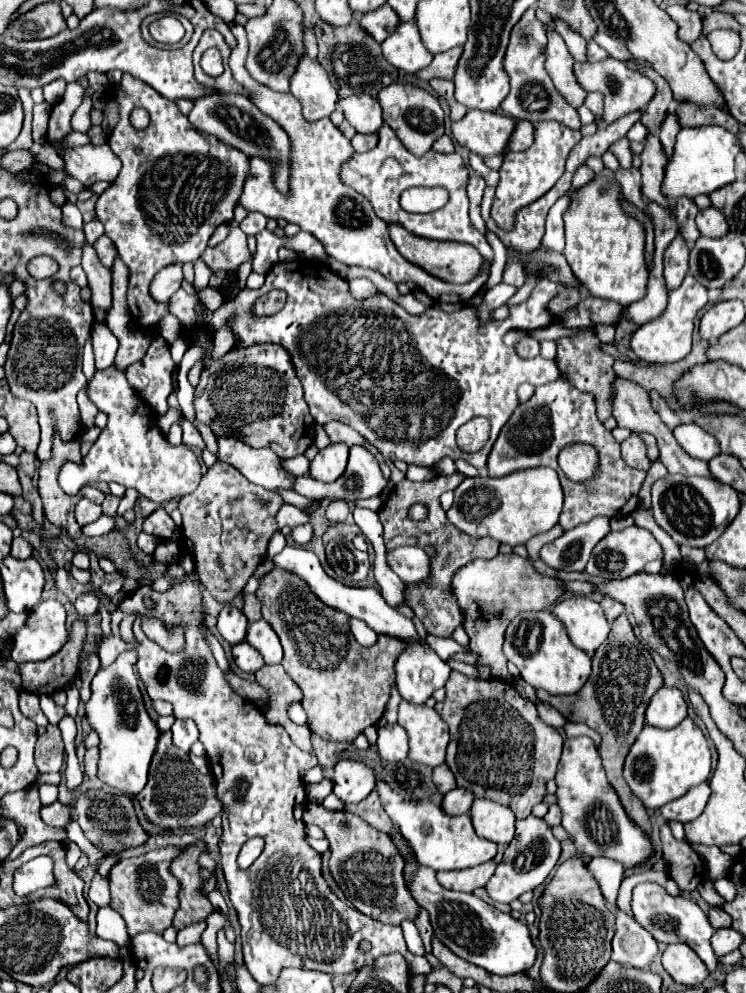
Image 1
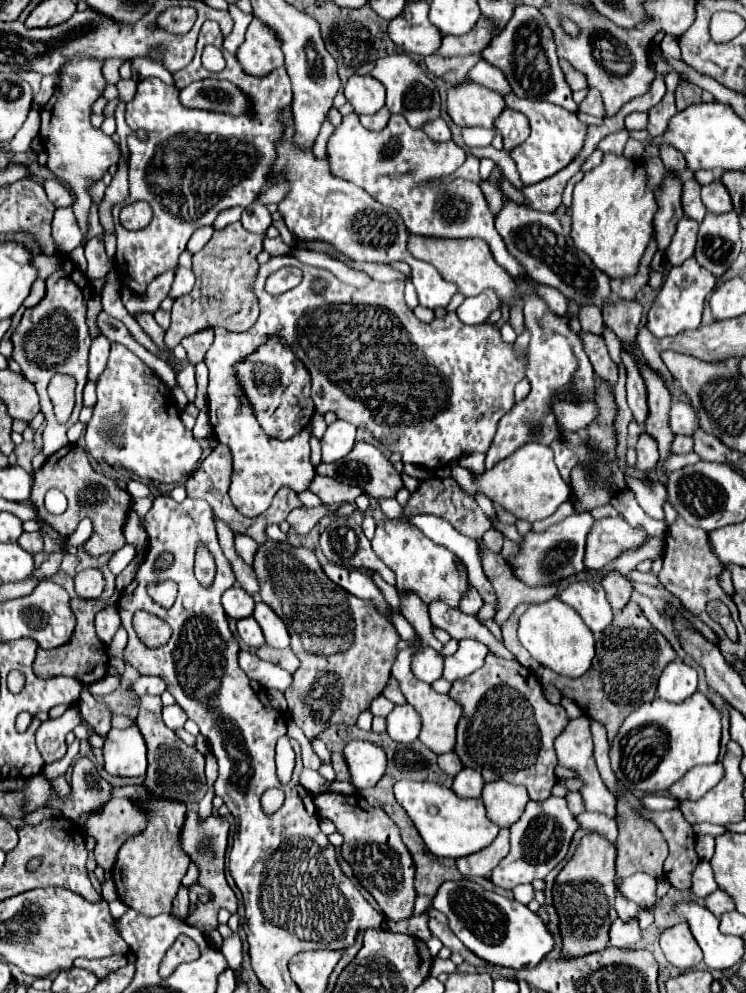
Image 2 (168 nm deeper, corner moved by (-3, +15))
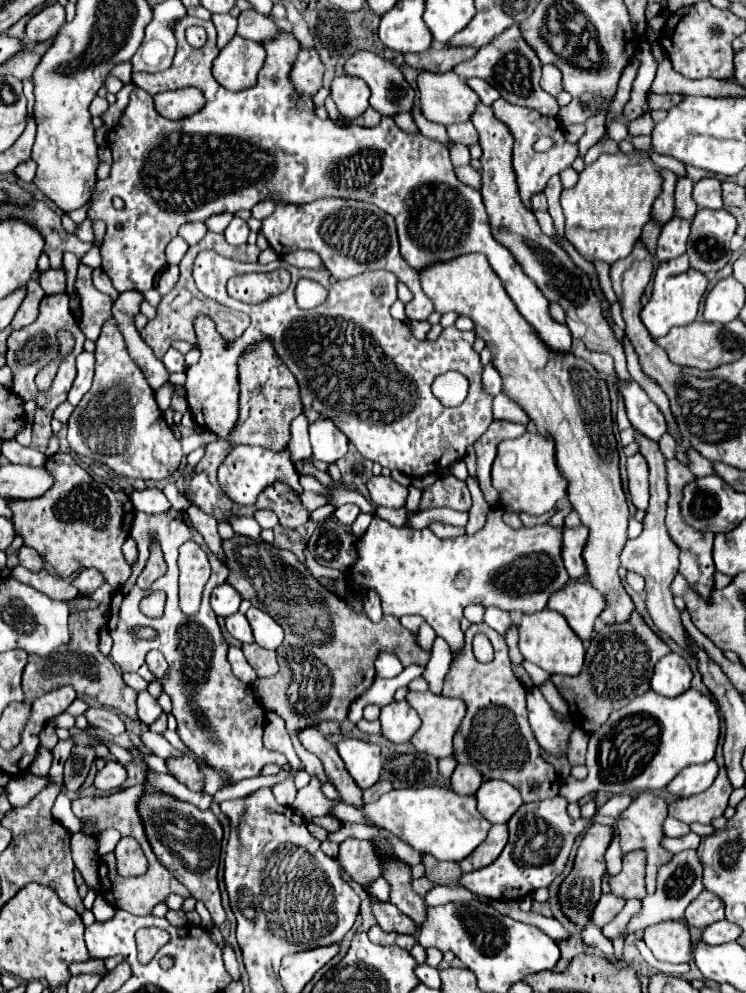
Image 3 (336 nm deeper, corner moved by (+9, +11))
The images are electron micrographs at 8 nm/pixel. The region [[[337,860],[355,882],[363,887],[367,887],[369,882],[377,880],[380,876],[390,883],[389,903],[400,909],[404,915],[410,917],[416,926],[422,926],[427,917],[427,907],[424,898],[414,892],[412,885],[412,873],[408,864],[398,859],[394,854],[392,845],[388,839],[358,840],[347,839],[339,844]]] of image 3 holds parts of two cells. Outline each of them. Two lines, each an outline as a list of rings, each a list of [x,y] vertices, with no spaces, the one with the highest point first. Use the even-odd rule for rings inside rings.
[[[380,837],[371,841],[381,859],[381,877],[390,883],[389,903],[410,917],[416,926],[422,926],[427,917],[427,907],[424,898],[414,892],[410,866],[398,859],[388,839]]]
[[[347,839],[339,844],[337,860],[355,882],[363,887],[367,887],[369,882],[377,880],[381,876],[381,859],[376,853],[375,845],[370,840]]]

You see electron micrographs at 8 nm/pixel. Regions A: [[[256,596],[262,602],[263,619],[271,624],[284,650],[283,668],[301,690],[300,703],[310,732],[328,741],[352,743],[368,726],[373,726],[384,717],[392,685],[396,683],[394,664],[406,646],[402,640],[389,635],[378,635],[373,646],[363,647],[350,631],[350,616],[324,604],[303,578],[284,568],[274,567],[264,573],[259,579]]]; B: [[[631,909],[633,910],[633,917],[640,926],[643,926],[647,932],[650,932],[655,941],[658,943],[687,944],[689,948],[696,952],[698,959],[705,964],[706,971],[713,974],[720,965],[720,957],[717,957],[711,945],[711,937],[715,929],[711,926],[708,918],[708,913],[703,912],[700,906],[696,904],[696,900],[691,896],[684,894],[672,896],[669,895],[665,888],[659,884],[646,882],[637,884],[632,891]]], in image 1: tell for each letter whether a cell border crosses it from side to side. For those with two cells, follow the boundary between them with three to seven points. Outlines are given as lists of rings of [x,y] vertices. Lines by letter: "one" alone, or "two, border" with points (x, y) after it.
A: one
B: one

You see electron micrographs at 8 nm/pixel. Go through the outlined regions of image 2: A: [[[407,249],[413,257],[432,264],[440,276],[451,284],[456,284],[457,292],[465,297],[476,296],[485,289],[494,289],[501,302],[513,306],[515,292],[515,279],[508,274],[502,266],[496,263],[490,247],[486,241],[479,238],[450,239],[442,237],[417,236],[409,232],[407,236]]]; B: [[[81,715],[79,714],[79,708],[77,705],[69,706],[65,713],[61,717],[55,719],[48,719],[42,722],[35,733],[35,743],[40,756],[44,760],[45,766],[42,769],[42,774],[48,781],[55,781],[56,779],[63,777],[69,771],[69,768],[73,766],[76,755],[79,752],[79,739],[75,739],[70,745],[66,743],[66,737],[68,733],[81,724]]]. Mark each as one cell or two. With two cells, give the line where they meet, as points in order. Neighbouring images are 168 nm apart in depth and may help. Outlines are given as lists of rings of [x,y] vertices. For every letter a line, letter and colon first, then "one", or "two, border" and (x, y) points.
A: one
B: two, border (68, 745), (59, 759), (45, 764)

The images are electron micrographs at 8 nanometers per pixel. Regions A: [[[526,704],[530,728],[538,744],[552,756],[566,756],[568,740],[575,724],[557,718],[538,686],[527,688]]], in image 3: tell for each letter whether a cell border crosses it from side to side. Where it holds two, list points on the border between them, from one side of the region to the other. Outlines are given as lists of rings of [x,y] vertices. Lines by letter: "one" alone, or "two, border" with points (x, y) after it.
A: one

